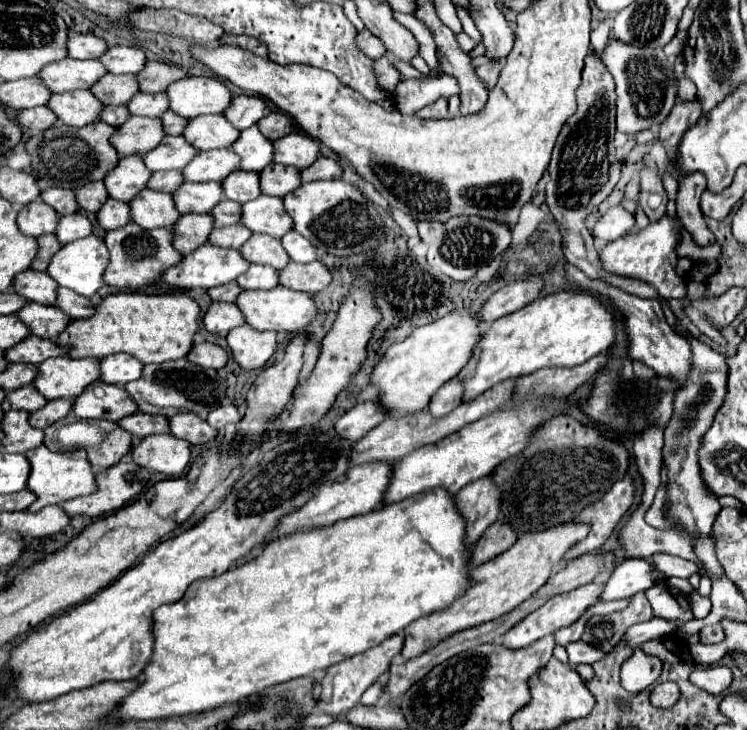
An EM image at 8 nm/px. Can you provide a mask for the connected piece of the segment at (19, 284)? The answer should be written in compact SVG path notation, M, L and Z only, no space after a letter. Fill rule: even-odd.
M25 270L17 274L13 280L11 290L19 296L23 296L29 302L37 304L53 304L55 302L55 290L57 282L45 274L45 272L35 272L35 270Z

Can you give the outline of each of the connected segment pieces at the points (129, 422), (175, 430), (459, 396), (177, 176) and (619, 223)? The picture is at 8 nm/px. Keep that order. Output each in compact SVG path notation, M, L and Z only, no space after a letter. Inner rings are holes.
M135 412L135 414L127 416L125 420L119 420L117 424L123 430L131 432L131 436L135 440L141 440L141 438L151 436L151 434L167 432L167 418L165 416L149 416L149 414L143 414L143 412Z
M185 412L185 414L175 414L173 418L169 418L169 434L187 440L189 444L207 444L211 440L215 440L217 430L213 430L205 420L201 420L197 414L193 412Z
M453 378L445 386L441 386L441 390L437 390L437 394L433 394L433 398L429 402L429 412L439 418L439 416L449 414L461 402L463 402L463 386L461 386L459 378Z
M179 170L169 172L153 172L149 178L149 188L159 192L173 192L183 182L183 176Z
M613 206L597 220L593 228L593 236L605 242L611 242L631 232L633 226L635 226L635 216L627 212L623 206Z

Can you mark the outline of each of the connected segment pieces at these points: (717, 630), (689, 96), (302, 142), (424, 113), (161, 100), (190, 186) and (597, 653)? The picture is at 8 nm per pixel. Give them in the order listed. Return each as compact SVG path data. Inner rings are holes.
M719 624L715 626L705 626L701 632L699 632L699 642L701 644L715 644L715 642L721 642L723 640L723 628Z
M681 78L677 94L679 94L681 102L693 102L695 100L695 86L693 86L693 82L689 78Z
M293 132L285 138L273 140L275 156L273 160L285 166L294 166L299 170L307 168L319 158L319 144L307 134Z
M439 98L433 104L427 104L425 108L417 110L419 118L447 118L447 98Z
M137 92L127 104L129 114L149 116L149 118L159 118L167 108L169 108L169 102L167 102L167 96L163 92L161 94Z
M183 182L181 190L173 192L177 212L181 214L189 214L189 212L207 214L223 198L225 194L221 188L221 182L207 182L207 184Z
M577 640L577 642L571 642L567 646L567 654L569 654L569 664L571 666L577 666L577 664L593 664L601 658L605 658L605 652Z

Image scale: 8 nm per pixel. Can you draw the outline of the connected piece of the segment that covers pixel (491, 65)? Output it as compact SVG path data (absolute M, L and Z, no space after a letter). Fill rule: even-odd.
M483 62L483 66L477 68L477 74L481 74L481 82L485 82L485 86L489 86L489 90L497 84L499 72L501 72L501 64L497 64L497 62Z

